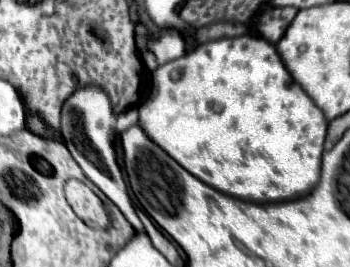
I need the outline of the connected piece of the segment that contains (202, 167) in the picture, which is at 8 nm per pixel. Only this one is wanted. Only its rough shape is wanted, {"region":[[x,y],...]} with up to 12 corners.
{"region":[[261,36],[157,66],[139,126],[215,190],[309,194],[327,120]]}

